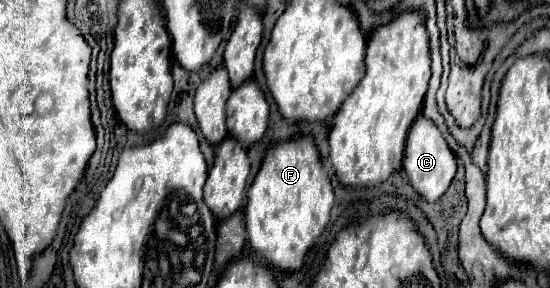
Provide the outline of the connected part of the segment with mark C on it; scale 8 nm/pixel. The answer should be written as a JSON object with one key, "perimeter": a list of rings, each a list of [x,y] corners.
{"perimeter":[[[418,115],[416,121],[410,127],[408,139],[406,139],[406,149],[404,149],[404,161],[402,161],[402,169],[406,171],[410,185],[426,199],[426,201],[436,201],[444,195],[444,191],[448,189],[450,181],[456,175],[456,157],[450,151],[448,143],[444,141],[442,133],[438,131],[438,127],[426,119],[424,115]]]}

